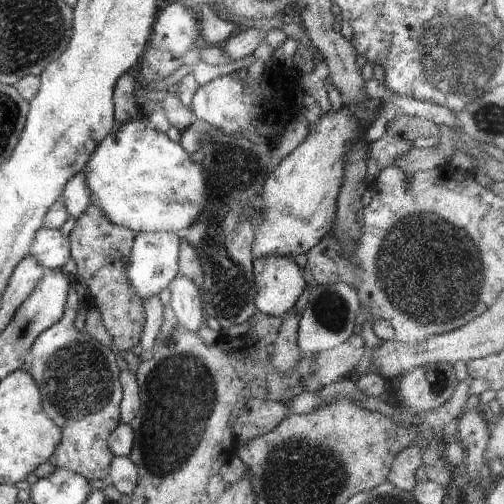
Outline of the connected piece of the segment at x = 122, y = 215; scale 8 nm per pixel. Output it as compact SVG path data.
M144 114L132 121L116 125L116 128L102 139L87 162L87 185L92 199L98 201L99 209L115 225L133 230L135 233L171 232L181 235L189 229L206 208L207 172L200 161L190 157L180 143L172 141L166 133L156 130L144 118Z

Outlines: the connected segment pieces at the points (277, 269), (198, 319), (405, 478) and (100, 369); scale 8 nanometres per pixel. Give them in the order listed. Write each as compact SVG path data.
M270 255L254 259L253 273L257 284L257 311L273 317L285 316L307 286L292 257Z
M180 272L167 287L171 294L171 309L180 326L198 333L199 326L205 319L201 301L202 288Z
M412 445L401 450L393 460L387 481L403 491L411 491L415 487L416 470L423 463L422 450Z
M72 286L70 296L62 315L56 324L53 324L38 335L31 346L32 378L42 397L44 412L60 427L61 439L55 454L52 456L58 468L68 469L81 474L89 480L104 480L110 474L112 452L107 443L109 434L122 422L119 413L119 404L123 397L123 387L118 382L120 370L117 366L117 353L115 349L106 348L94 340L85 330L76 330L74 321L78 310L78 295Z

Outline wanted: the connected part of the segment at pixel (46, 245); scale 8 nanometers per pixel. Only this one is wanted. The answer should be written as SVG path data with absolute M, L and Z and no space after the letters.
M42 227L31 244L31 255L47 270L61 269L71 258L69 237L60 229Z

